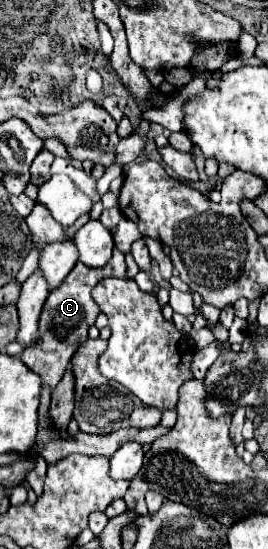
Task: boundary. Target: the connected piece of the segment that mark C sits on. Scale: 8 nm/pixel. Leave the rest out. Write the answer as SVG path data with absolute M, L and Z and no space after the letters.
M119 248L113 250L111 260L103 268L89 268L89 266L77 262L75 268L71 270L71 274L65 278L65 282L49 294L49 298L43 306L41 318L39 318L41 342L35 348L23 350L23 354L21 354L21 360L33 372L37 372L41 376L43 388L53 390L61 382L61 378L69 366L69 360L73 358L73 352L77 352L79 344L87 340L87 330L95 324L95 318L99 316L99 308L91 298L91 290L103 278L127 278L125 254Z

